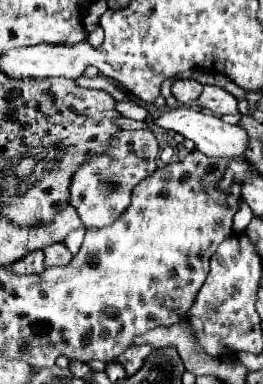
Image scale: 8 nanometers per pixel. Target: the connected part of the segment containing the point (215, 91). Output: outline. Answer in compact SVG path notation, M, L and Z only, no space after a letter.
M204 86L198 104L214 114L238 114L236 98L218 86Z

